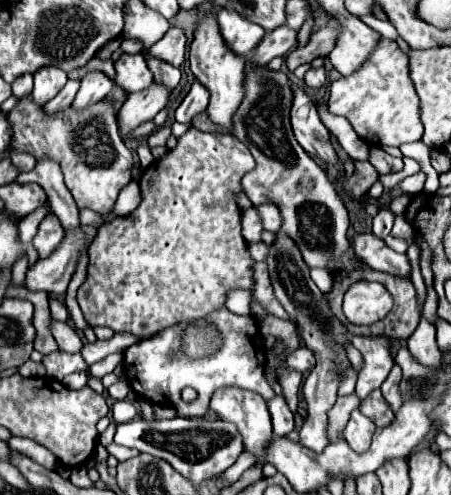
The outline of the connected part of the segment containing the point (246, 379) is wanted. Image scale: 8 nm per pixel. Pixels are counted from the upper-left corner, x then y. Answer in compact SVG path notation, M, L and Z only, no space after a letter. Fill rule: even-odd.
M227 308L217 310L217 320L213 324L219 328L223 336L223 346L217 350L215 356L205 358L205 362L165 362L165 336L153 336L151 340L143 340L139 344L133 344L125 350L123 356L123 372L129 382L129 386L141 396L147 398L151 404L159 406L171 406L177 416L181 418L195 418L205 416L209 408L209 400L217 388L225 386L237 386L251 392L261 394L265 400L273 398L273 390L265 380L265 344L263 336L259 332L257 322L253 322L253 316L237 316L231 314ZM185 386L191 386L199 392L197 402L185 404L177 400L179 390Z

